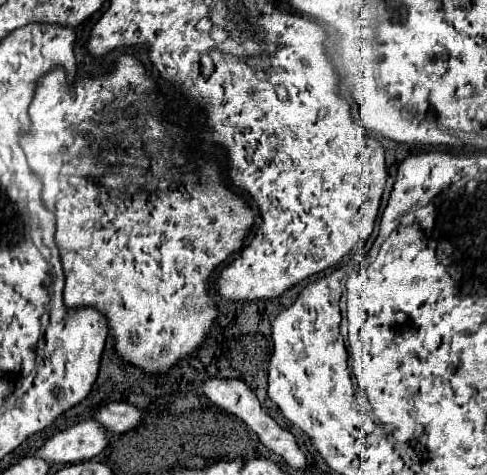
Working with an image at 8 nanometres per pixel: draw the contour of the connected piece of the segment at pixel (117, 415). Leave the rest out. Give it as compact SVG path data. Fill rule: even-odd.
M109 403L105 407L101 407L95 413L95 419L107 427L107 431L131 431L135 427L139 427L139 423L145 419L145 411L131 405L131 403Z

